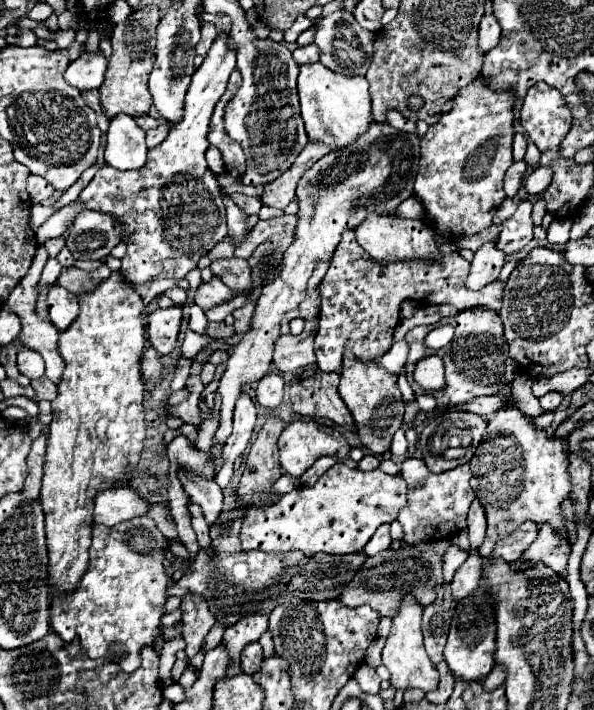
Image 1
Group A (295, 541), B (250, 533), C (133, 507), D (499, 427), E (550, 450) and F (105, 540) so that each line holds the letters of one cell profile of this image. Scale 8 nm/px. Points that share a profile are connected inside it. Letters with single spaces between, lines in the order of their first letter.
A B
C
D E
F

